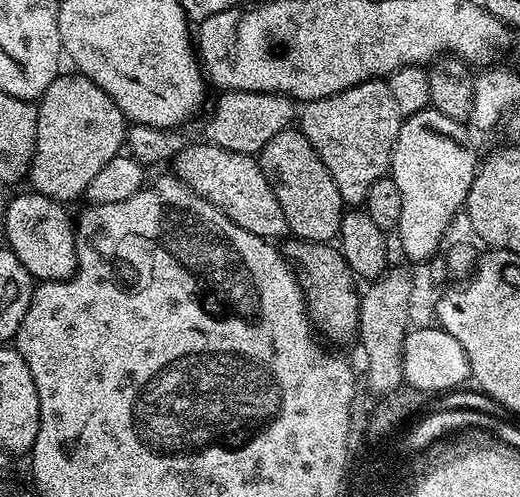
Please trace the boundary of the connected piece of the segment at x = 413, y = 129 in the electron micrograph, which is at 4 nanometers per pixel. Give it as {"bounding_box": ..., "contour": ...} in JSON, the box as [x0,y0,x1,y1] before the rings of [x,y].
{"bounding_box":[389,106,479,262],"contour":[[[431,106],[402,119],[389,166],[395,186],[399,186],[403,194],[403,211],[399,213],[395,235],[401,239],[406,261],[420,262],[419,260],[431,259],[436,254],[449,223],[456,218],[457,212],[459,216],[465,207],[465,199],[479,167],[479,155],[477,156],[476,150],[473,149],[473,140],[465,133],[465,127],[462,121],[447,118],[447,114],[439,114],[439,110]]]}

